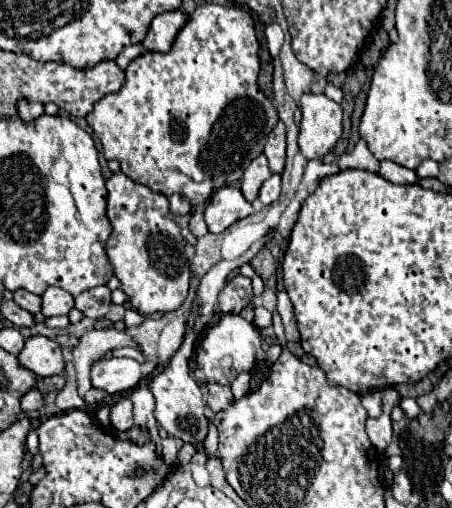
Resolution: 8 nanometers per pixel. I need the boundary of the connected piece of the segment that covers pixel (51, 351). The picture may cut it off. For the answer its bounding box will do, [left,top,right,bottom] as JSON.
[19,336,65,378]

